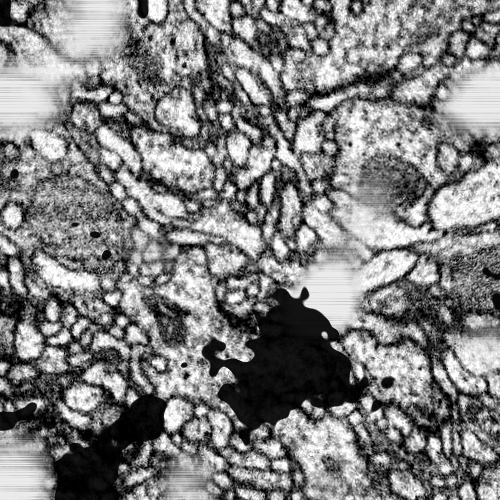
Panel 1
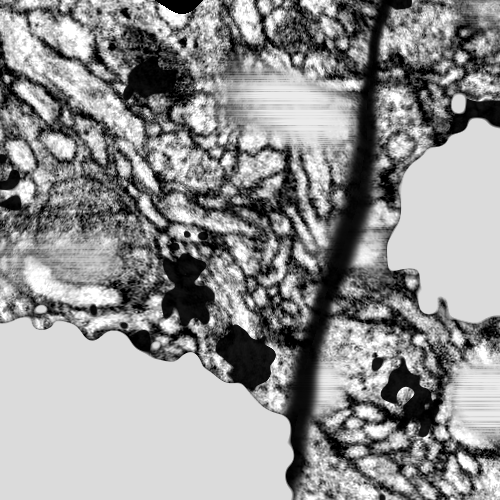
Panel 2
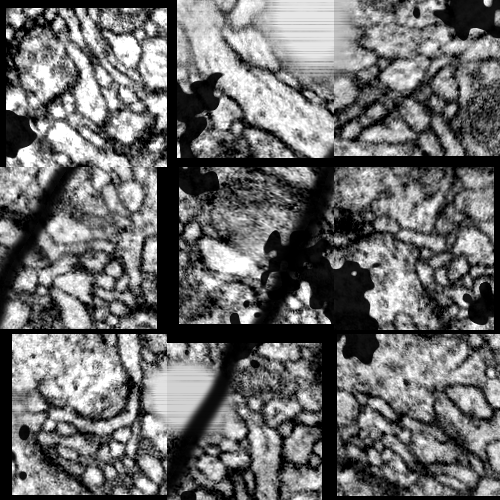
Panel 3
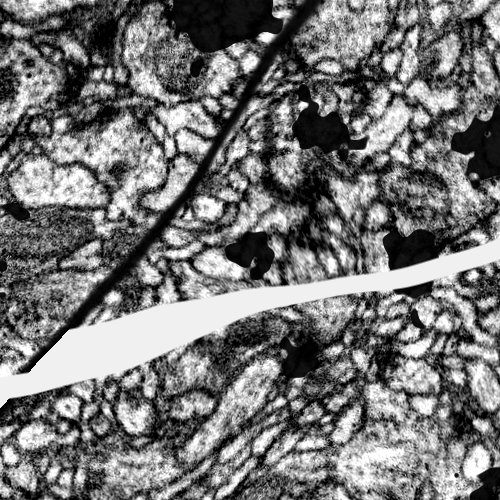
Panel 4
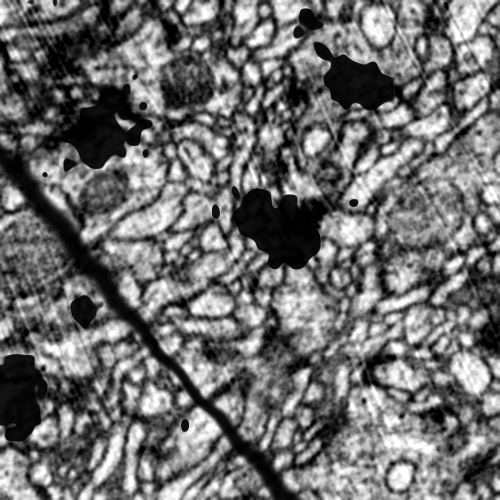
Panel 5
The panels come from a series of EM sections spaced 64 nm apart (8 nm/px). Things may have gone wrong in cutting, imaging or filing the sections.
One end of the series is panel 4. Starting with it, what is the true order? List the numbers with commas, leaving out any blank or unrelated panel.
4, 5, 1, 2, 3

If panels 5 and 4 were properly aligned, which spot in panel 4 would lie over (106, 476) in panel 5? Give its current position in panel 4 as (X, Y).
(94, 487)

